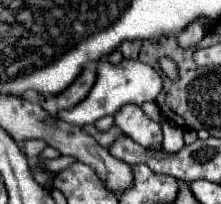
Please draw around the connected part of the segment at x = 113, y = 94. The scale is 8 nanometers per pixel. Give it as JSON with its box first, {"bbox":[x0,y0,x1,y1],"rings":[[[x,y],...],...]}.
{"bbox":[57,58,163,126],"rings":[[[123,58],[119,64],[111,64],[111,62],[99,60],[97,62],[97,72],[99,72],[99,76],[97,76],[95,88],[91,88],[89,96],[83,102],[79,102],[75,108],[59,112],[57,114],[59,120],[65,120],[65,122],[77,124],[77,126],[93,124],[101,116],[107,116],[107,114],[113,116],[125,104],[139,104],[141,106],[147,100],[155,100],[157,94],[163,88],[161,76],[151,66],[147,66],[147,64],[139,62],[139,60],[125,60]]]}

